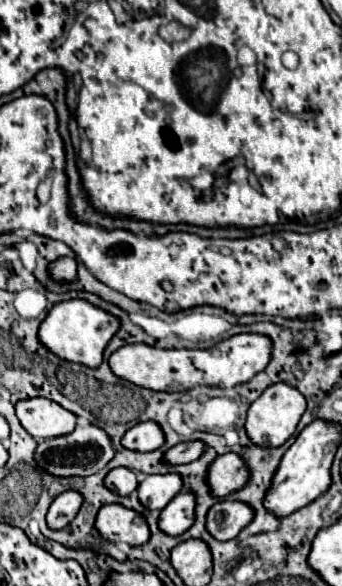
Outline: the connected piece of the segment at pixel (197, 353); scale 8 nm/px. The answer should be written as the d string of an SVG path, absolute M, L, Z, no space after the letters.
M235 334L211 348L157 348L143 342L127 344L115 350L109 358L111 370L137 386L165 392L185 392L197 384L233 388L251 380L257 372L265 370L271 360L273 344L265 334Z

